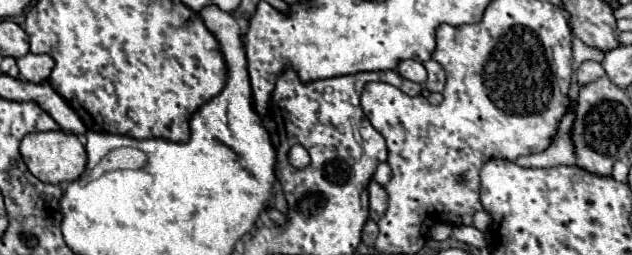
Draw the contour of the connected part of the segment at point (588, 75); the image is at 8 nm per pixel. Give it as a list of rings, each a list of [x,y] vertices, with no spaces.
[[[583,62],[575,72],[575,82],[579,86],[585,86],[585,84],[595,82],[601,76],[605,76],[605,70],[603,70],[603,66],[599,62]]]

